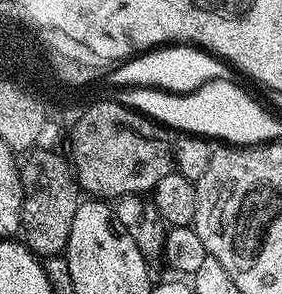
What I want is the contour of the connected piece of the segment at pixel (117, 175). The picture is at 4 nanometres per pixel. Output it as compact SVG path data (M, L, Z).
M99 100L72 126L70 161L81 191L96 200L115 200L127 194L147 195L155 191L163 177L174 170L174 142L159 122L111 100Z

